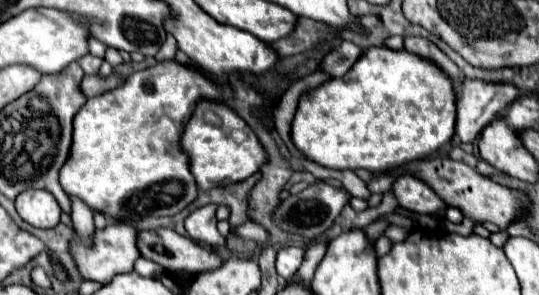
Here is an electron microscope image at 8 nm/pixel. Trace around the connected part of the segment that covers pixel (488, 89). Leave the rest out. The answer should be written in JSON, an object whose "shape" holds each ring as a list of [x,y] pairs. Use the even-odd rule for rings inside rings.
{"shape":[[[464,79],[458,93],[456,135],[462,143],[472,143],[478,133],[518,97],[514,83],[488,83]]]}

